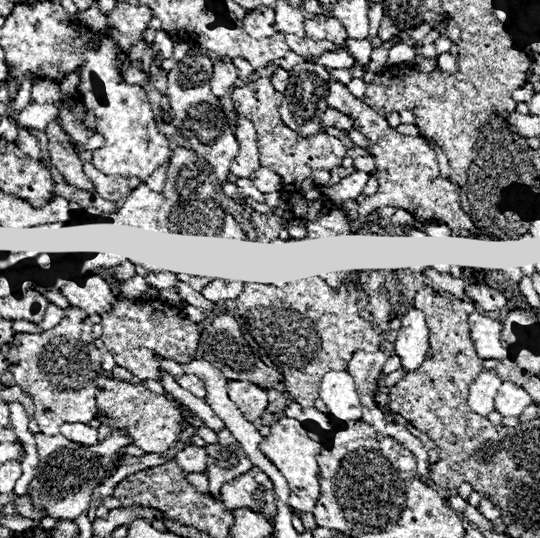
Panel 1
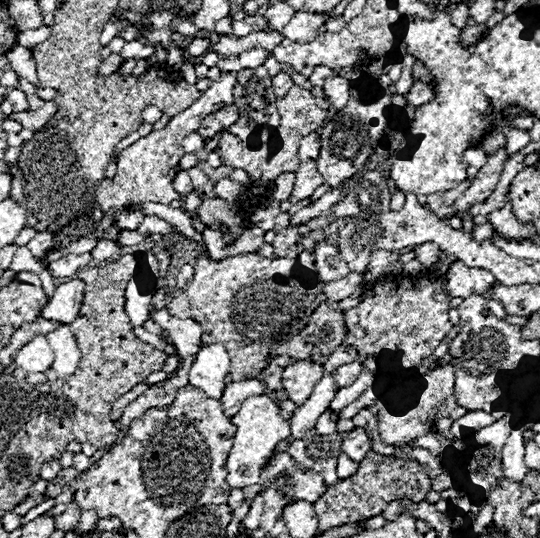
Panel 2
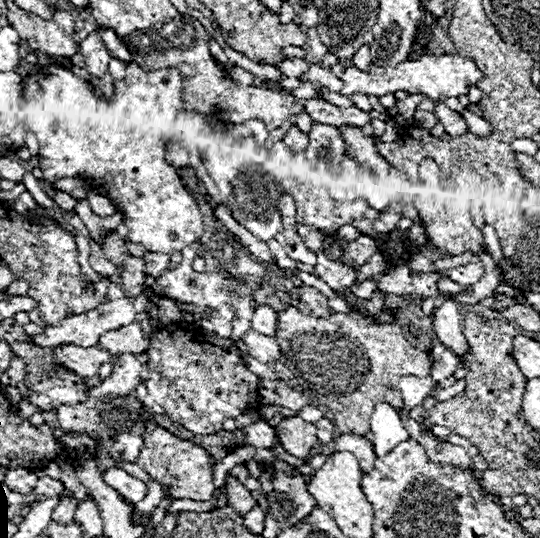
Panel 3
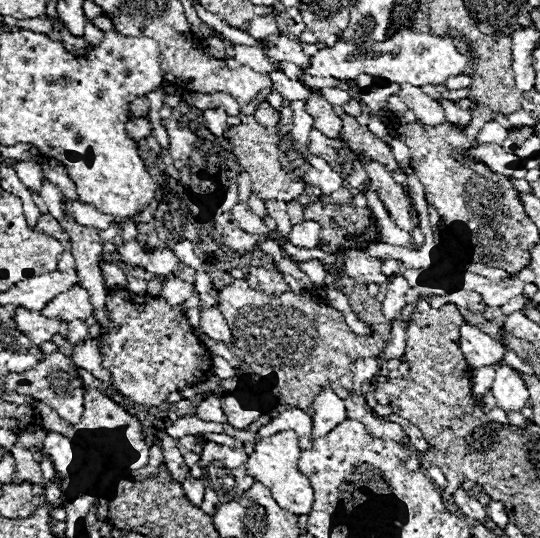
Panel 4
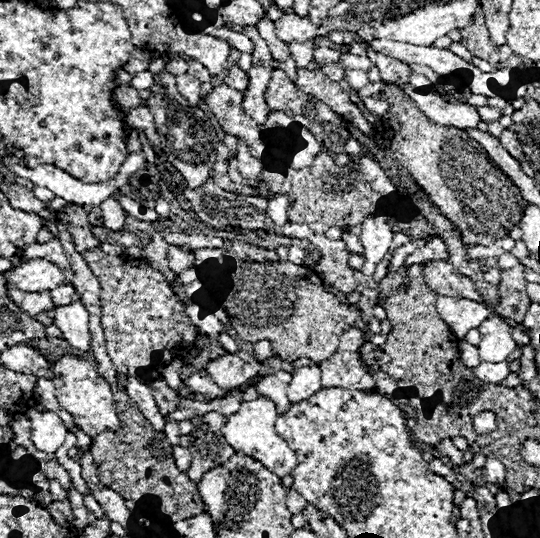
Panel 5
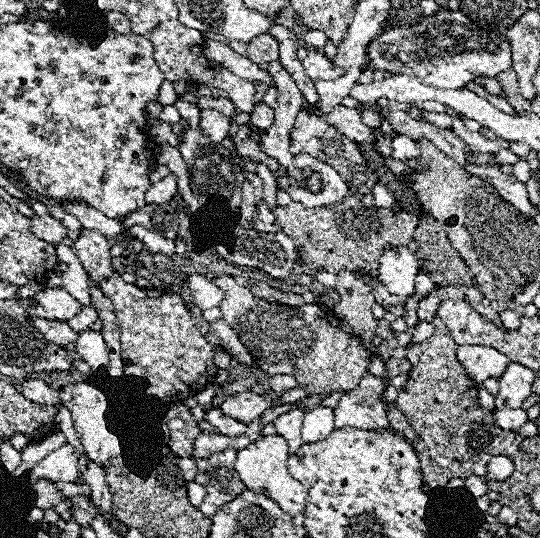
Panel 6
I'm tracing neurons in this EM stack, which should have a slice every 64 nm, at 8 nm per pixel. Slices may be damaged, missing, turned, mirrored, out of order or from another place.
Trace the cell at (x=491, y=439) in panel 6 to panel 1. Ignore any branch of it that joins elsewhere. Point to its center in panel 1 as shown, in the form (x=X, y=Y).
(x=527, y=470)

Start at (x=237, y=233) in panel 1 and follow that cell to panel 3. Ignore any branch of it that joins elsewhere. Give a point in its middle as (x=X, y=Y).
(x=266, y=319)

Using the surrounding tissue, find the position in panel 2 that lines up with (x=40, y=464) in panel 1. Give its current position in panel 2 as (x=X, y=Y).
(x=504, y=452)

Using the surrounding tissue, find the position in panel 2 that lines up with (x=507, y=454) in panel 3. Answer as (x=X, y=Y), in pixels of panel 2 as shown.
(x=92, y=401)

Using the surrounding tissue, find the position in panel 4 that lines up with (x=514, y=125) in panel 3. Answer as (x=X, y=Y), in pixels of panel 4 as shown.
(x=486, y=111)

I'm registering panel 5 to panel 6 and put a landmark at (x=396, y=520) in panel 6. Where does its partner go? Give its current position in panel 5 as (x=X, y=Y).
(x=384, y=479)

